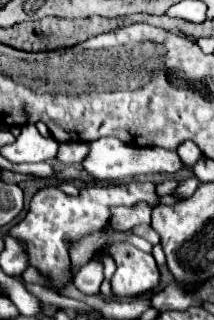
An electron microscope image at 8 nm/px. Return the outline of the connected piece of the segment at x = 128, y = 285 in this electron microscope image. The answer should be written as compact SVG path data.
M118 244L112 246L112 258L118 266L112 276L112 290L118 296L134 298L158 288L160 272L152 254L130 244Z

